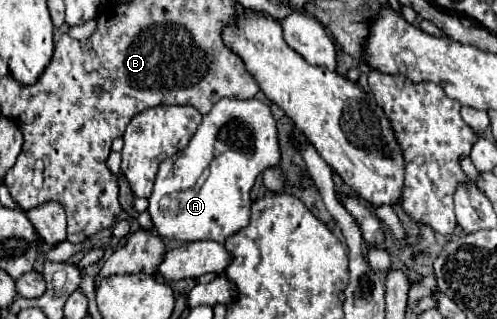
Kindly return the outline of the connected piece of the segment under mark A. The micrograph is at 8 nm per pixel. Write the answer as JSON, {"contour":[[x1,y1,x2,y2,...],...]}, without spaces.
{"contour":[[258,98,218,100,200,122,190,144,184,150,160,162,156,182,152,188,150,208,148,208,148,214,152,216,152,222,154,222,154,230,168,240,178,240,178,242,214,240,214,242,224,244,232,234,248,226,250,206,252,206,250,190,254,186,254,180,266,168,272,168,278,162,280,162,278,126,276,126,270,106]]}

